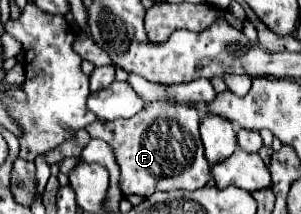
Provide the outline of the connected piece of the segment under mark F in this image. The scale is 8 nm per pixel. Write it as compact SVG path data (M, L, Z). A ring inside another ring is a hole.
M149 103L131 119L117 119L111 123L95 121L87 127L87 131L91 137L103 139L113 147L117 163L121 167L121 191L125 195L135 193L149 197L155 191L195 191L199 187L205 187L211 177L211 167L203 155L199 123L201 117L191 107Z

